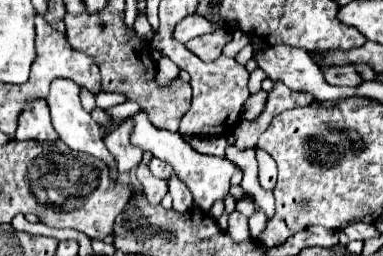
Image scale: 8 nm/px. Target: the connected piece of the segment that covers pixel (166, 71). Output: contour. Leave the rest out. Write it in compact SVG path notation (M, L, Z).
M162 58L158 64L158 72L162 72L162 82L160 84L170 84L172 80L178 78L180 68L176 68L168 58Z

